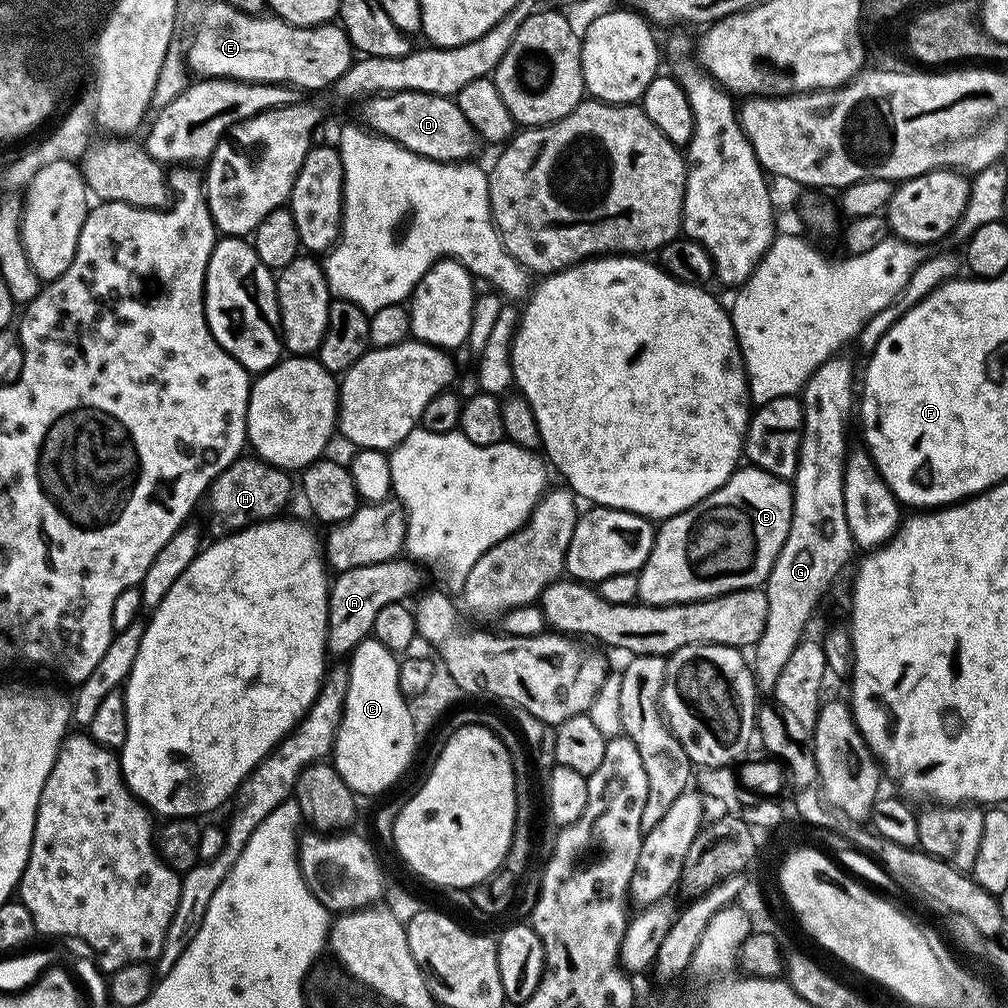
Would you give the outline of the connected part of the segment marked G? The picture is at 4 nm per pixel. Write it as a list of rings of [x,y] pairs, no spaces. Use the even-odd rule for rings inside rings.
[[[847,355],[832,356],[814,374],[810,374],[804,383],[802,403],[804,405],[804,425],[802,426],[802,442],[798,454],[796,474],[792,477],[792,521],[790,534],[786,534],[786,542],[770,570],[767,580],[762,587],[766,594],[766,630],[762,630],[762,638],[750,652],[750,667],[752,678],[761,693],[772,694],[775,683],[782,673],[786,662],[800,642],[805,639],[804,631],[824,596],[824,591],[836,580],[836,575],[848,564],[852,556],[854,541],[850,526],[846,520],[846,506],[843,504],[844,464],[848,460],[850,444],[848,444],[848,419],[854,416],[854,392],[852,383],[857,383],[858,376],[852,373],[852,364]]]

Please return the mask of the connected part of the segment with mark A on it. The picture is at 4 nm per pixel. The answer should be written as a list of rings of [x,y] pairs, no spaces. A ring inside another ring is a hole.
[[[397,558],[339,573],[328,589],[328,656],[347,657],[373,635],[375,619],[384,606],[415,597],[422,588],[419,571],[411,559]]]

